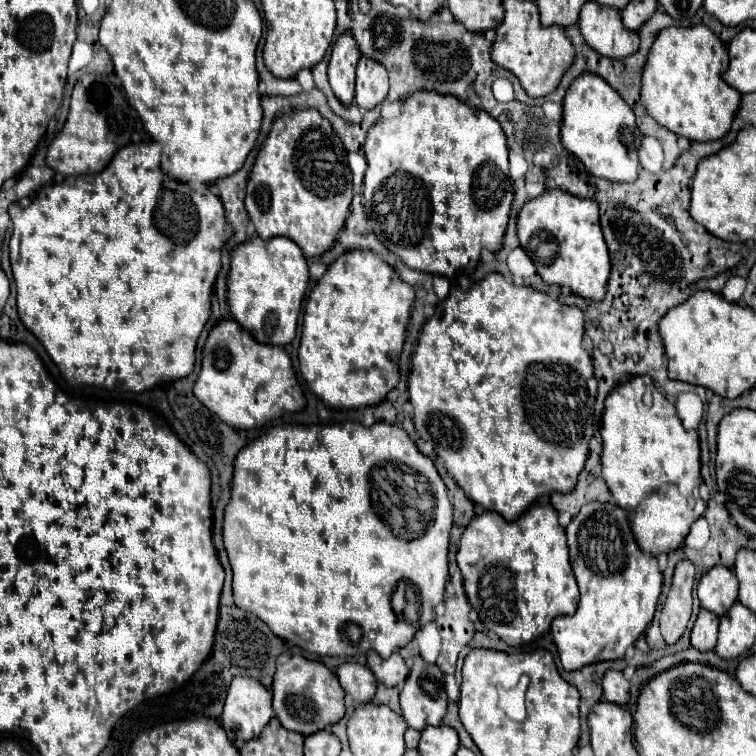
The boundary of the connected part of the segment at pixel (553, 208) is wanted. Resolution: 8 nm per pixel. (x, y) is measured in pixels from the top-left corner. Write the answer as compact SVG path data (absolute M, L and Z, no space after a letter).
M558 188L546 190L538 198L532 198L522 206L522 210L518 212L516 228L518 228L520 246L528 252L530 260L534 262L538 274L542 276L542 280L546 284L568 286L574 294L588 298L588 300L596 300L596 302L604 298L606 282L608 282L608 274L610 274L610 256L608 256L606 242L602 238L596 200L578 198L578 196L572 196L572 194L558 190Z

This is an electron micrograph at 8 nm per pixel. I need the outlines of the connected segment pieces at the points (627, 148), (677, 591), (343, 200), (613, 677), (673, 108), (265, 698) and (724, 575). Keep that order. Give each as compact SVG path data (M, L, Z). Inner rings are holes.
M582 72L568 86L562 102L560 138L562 146L574 154L590 174L598 178L610 182L630 182L636 180L640 172L638 148L642 134L636 128L634 112L600 76Z
M680 560L674 568L672 586L666 598L666 604L660 614L660 630L666 644L674 644L692 614L692 586L694 586L694 564L690 560Z
M296 110L292 114L278 116L256 156L246 184L244 204L252 224L256 226L258 236L264 240L274 236L286 236L292 242L296 242L306 256L324 254L334 244L338 230L344 226L344 220L350 214L352 172L344 156L346 152L342 140L334 132L332 124L326 118L322 118L316 110Z
M606 670L604 678L602 678L602 690L604 690L604 698L612 704L626 704L630 694L630 684L624 678L622 672L618 670Z
M690 26L690 28L664 28L660 30L660 34L656 36L646 64L642 68L642 106L644 110L664 128L668 128L674 134L686 136L688 140L696 140L696 142L708 142L708 140L718 140L722 138L728 128L730 128L730 120L734 118L734 112L738 110L740 104L740 92L730 88L724 80L722 80L722 72L728 66L728 52L726 46L716 38L716 34L704 26Z
M234 676L220 718L228 738L236 744L260 736L262 728L274 716L272 694L250 676Z
M714 566L698 582L698 598L706 610L722 616L738 598L738 578L730 568Z

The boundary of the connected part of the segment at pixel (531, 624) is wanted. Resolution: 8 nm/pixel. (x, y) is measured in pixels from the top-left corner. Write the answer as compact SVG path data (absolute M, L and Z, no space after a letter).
M532 504L518 520L514 522L508 522L504 520L498 512L482 512L478 516L474 516L474 520L464 528L464 534L460 538L460 548L458 548L458 554L456 554L456 562L458 562L458 568L464 576L464 588L466 588L466 594L468 594L468 600L472 604L472 608L478 612L482 624L492 630L494 634L498 634L508 646L520 646L520 644L526 644L530 640L534 640L536 636L548 632L552 620L556 616L562 616L562 614L574 614L576 612L576 606L578 606L578 584L576 584L576 578L574 578L574 572L572 572L572 564L570 564L570 556L568 556L568 546L566 546L566 532L564 528L558 524L558 512L554 510L552 504Z

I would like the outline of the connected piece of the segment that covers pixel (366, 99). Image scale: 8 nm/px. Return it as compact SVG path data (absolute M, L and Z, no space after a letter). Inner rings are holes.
M362 56L356 68L356 94L354 102L360 108L374 108L388 94L388 72L376 60Z

